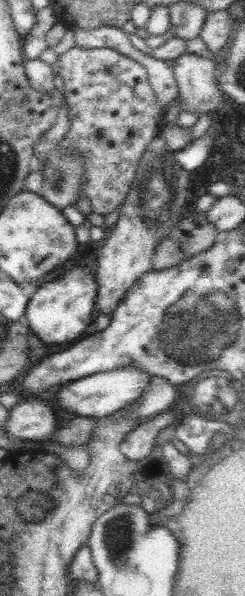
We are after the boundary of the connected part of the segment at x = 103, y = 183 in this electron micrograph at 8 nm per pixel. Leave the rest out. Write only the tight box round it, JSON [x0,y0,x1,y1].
[58,45,164,216]

